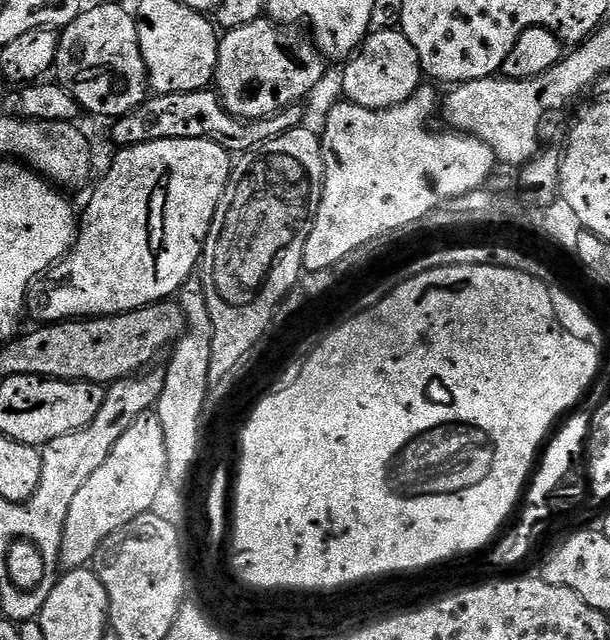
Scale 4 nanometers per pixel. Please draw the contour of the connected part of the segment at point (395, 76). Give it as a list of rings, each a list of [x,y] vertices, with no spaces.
[[[372,30],[354,55],[342,64],[342,98],[346,102],[361,105],[361,109],[384,111],[409,101],[409,97],[413,97],[413,93],[424,82],[425,76],[417,57],[417,49],[413,49],[409,37],[405,37],[402,30],[394,30]]]

